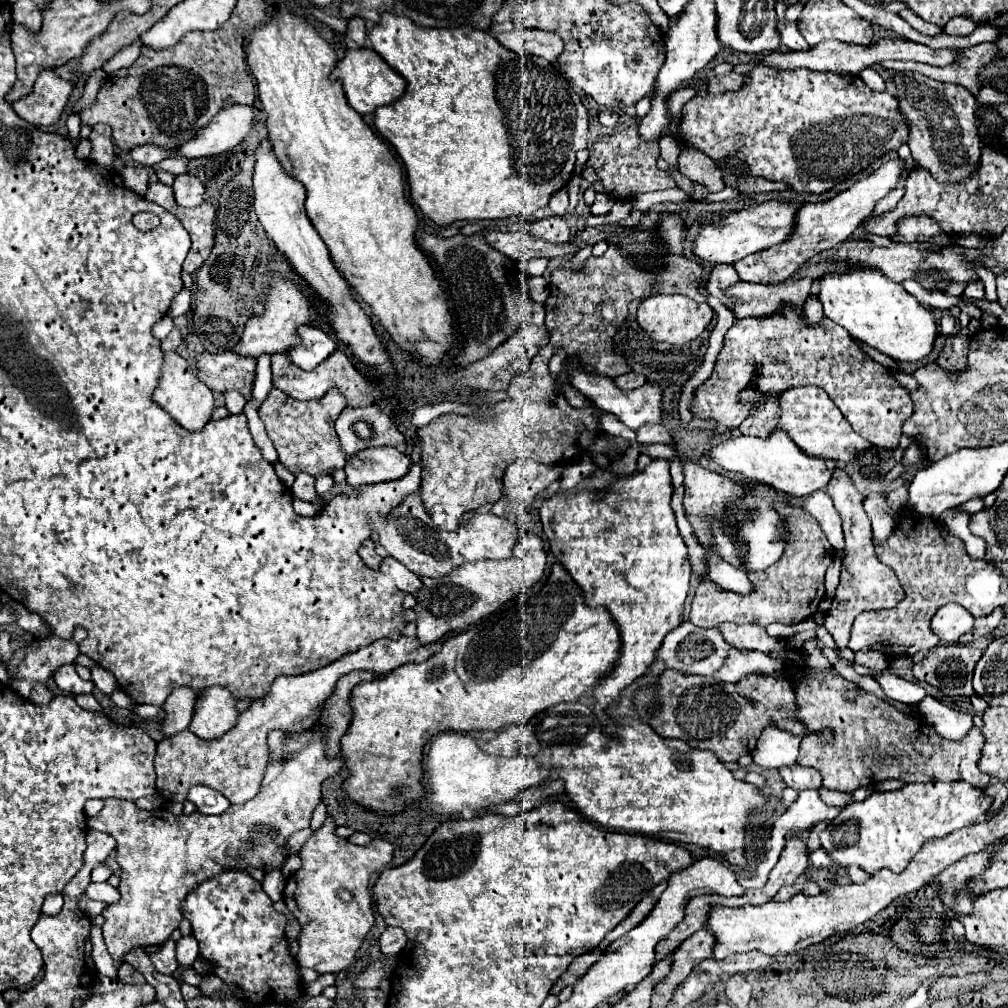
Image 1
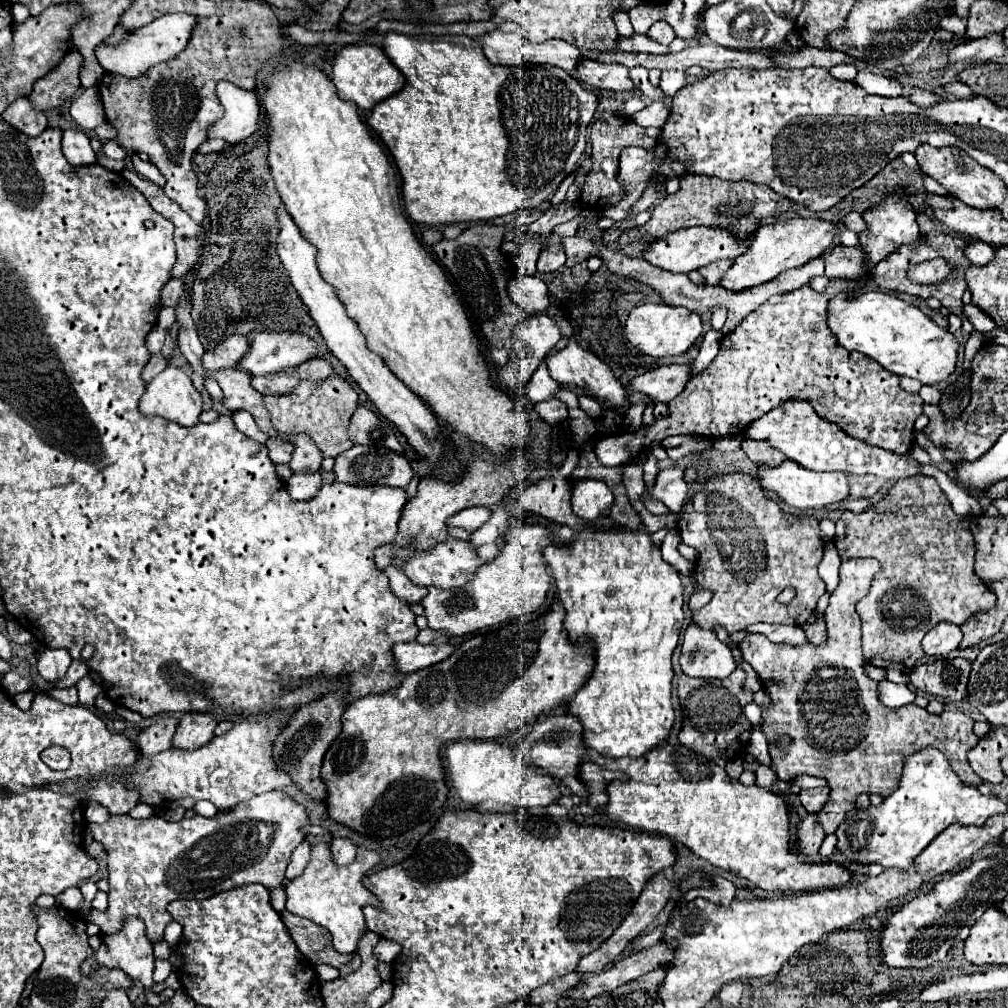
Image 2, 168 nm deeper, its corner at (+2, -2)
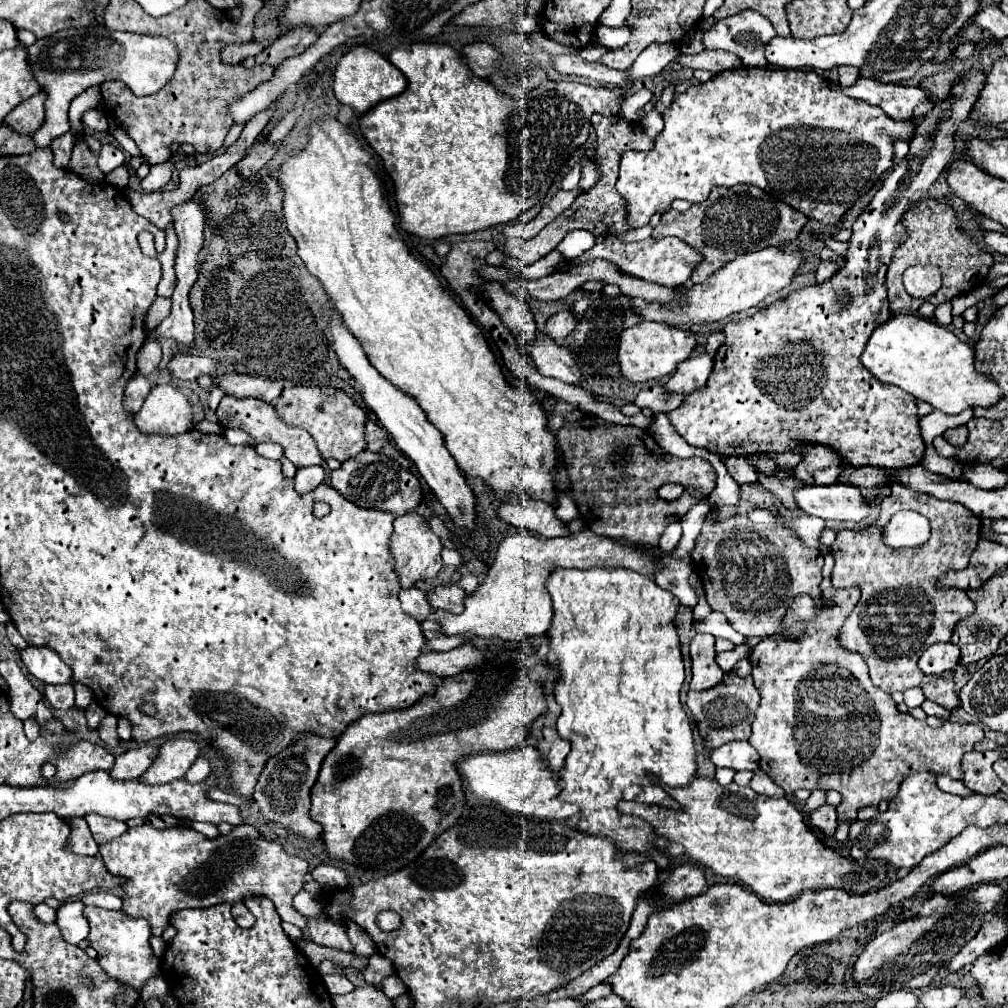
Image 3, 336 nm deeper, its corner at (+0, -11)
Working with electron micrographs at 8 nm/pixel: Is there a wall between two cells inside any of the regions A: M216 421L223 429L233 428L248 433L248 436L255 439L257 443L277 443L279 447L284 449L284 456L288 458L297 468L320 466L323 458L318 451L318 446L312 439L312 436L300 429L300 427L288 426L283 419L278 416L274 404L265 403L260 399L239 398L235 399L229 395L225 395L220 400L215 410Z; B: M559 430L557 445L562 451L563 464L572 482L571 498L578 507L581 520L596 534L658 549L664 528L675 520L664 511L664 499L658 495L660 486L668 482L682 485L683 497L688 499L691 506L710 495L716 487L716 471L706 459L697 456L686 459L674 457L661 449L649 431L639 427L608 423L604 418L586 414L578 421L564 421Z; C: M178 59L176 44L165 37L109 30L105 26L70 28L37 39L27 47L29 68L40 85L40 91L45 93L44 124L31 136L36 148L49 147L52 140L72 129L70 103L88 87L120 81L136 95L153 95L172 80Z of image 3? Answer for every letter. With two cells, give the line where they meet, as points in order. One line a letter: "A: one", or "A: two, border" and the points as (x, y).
A: one
B: one
C: one

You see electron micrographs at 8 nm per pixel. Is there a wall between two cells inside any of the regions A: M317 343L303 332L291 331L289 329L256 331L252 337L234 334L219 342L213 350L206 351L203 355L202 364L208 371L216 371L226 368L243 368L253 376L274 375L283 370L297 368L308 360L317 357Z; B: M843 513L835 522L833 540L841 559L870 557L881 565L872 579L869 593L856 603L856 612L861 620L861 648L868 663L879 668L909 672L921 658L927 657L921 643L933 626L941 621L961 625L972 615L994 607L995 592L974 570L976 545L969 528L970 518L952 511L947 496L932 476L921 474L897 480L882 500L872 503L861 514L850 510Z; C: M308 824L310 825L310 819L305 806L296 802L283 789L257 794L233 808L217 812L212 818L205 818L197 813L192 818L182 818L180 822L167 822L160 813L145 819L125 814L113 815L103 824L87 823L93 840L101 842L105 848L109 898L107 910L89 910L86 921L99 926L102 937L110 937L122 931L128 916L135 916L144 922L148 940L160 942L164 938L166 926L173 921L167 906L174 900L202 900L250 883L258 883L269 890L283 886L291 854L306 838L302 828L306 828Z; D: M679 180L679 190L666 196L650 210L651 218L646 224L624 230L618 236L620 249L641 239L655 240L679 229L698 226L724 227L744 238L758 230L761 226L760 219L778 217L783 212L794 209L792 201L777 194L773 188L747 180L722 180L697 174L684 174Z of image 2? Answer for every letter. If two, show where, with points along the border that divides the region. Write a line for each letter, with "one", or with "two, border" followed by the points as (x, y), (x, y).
A: two, border (252, 337), (249, 349), (239, 360), (237, 366)
B: one
C: one
D: one

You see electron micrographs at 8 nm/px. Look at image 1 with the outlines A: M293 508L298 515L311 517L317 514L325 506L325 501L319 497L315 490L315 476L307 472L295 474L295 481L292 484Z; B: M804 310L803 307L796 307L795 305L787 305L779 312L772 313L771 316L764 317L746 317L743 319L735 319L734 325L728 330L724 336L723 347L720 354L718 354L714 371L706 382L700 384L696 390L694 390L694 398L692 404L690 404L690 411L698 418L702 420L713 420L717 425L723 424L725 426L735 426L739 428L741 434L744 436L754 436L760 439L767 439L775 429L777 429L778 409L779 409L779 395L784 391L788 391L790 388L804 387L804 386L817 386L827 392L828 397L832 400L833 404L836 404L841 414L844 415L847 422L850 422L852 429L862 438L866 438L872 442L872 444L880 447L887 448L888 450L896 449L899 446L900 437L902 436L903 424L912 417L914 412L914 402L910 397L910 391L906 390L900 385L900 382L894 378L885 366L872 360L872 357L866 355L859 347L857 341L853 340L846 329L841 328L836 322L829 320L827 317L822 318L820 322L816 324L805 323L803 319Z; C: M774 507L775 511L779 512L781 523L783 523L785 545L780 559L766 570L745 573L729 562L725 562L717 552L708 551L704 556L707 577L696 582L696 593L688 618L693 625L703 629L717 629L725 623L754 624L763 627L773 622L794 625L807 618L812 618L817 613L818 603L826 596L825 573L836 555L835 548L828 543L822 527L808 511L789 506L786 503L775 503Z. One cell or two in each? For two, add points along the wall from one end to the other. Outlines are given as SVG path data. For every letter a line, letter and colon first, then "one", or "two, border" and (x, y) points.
A: two, border (294, 496), (314, 502), (320, 509)
B: two, border (778, 395), (762, 394), (751, 382), (738, 395), (751, 406), (749, 416), (739, 427)
C: two, border (747, 573), (752, 589), (743, 594), (724, 589), (710, 578), (706, 578)

